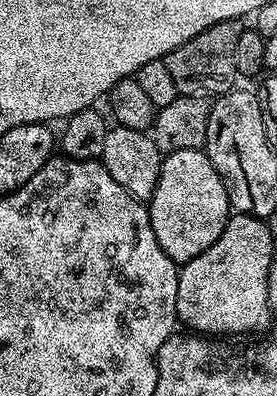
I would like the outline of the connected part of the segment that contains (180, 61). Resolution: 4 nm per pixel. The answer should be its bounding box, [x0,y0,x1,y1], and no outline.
[165,20,243,97]

